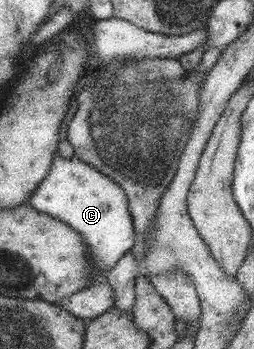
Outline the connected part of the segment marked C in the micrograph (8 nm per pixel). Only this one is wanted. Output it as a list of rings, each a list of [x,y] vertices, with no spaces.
[[[74,155],[69,158],[53,156],[49,172],[30,193],[28,205],[34,211],[57,219],[81,237],[92,264],[93,277],[104,277],[128,250],[132,250],[136,236],[125,192],[113,179]]]

